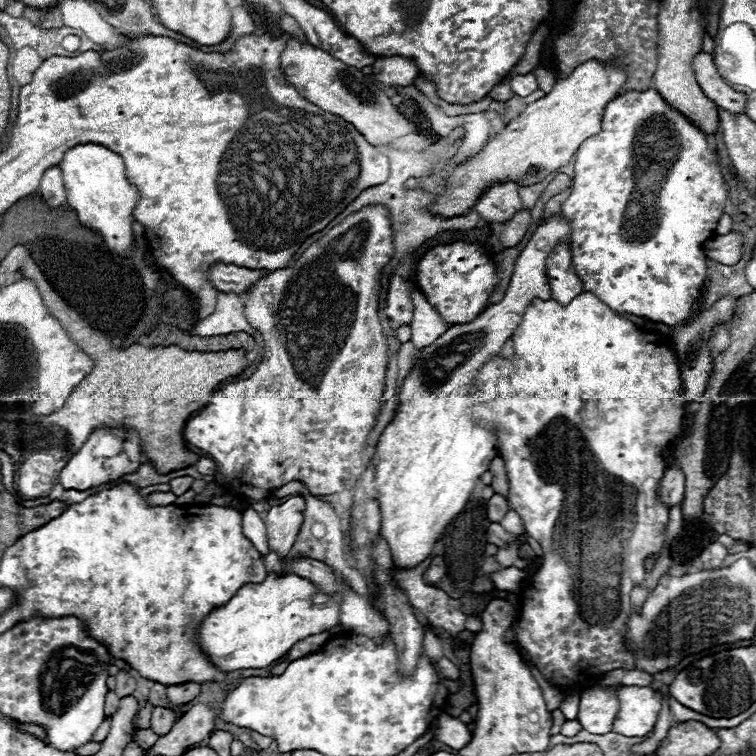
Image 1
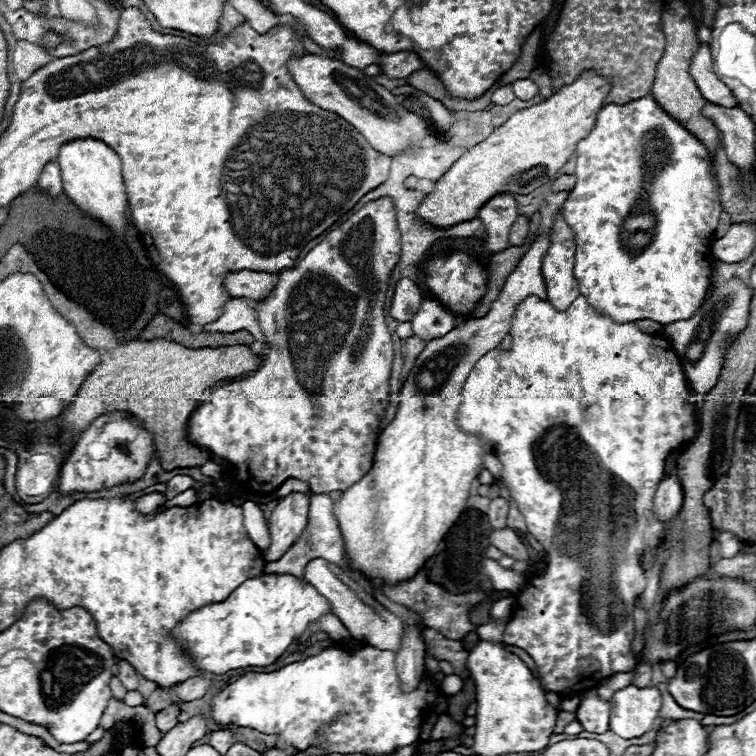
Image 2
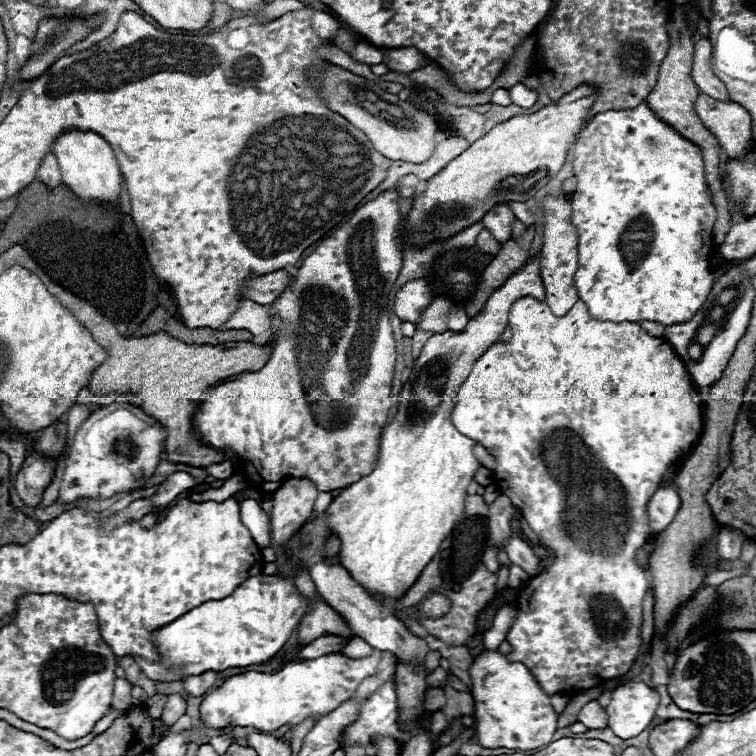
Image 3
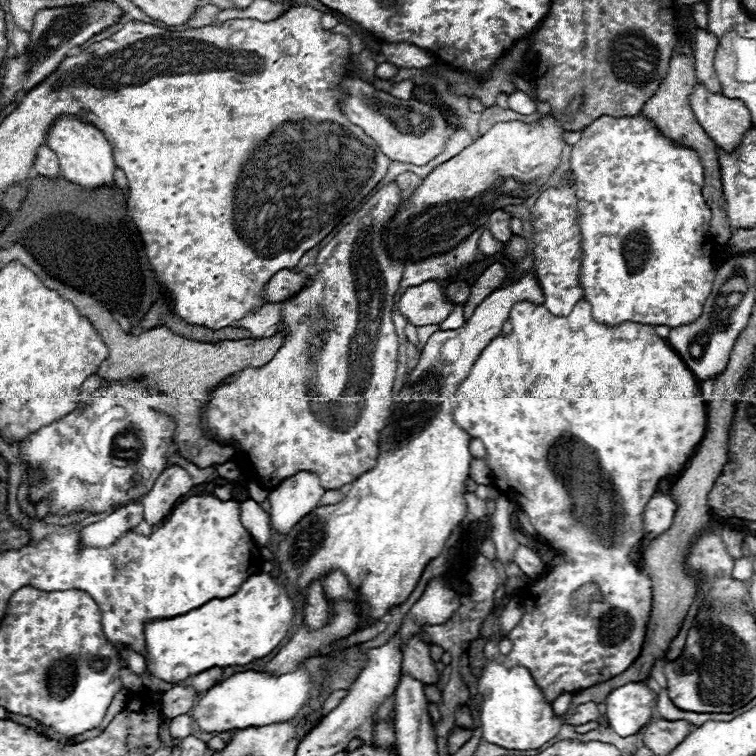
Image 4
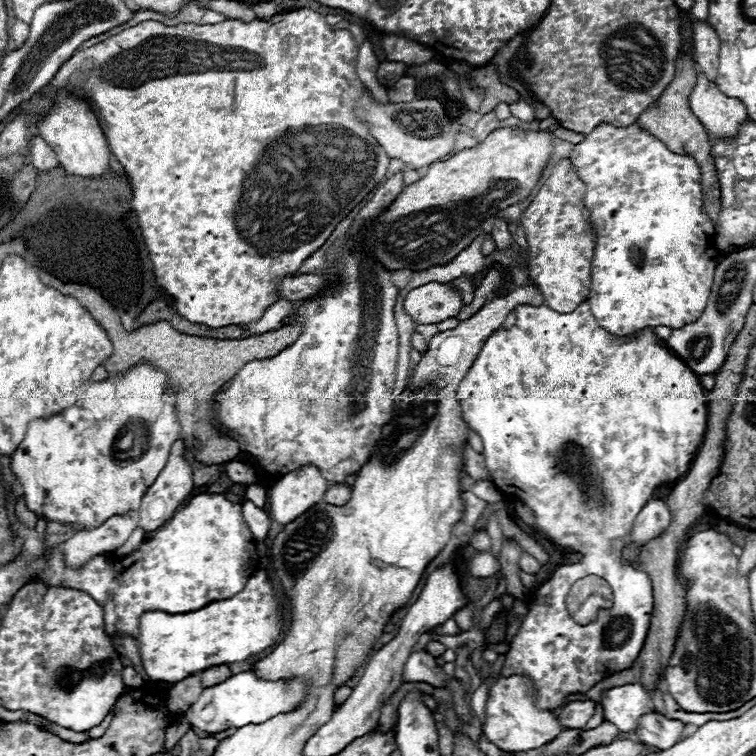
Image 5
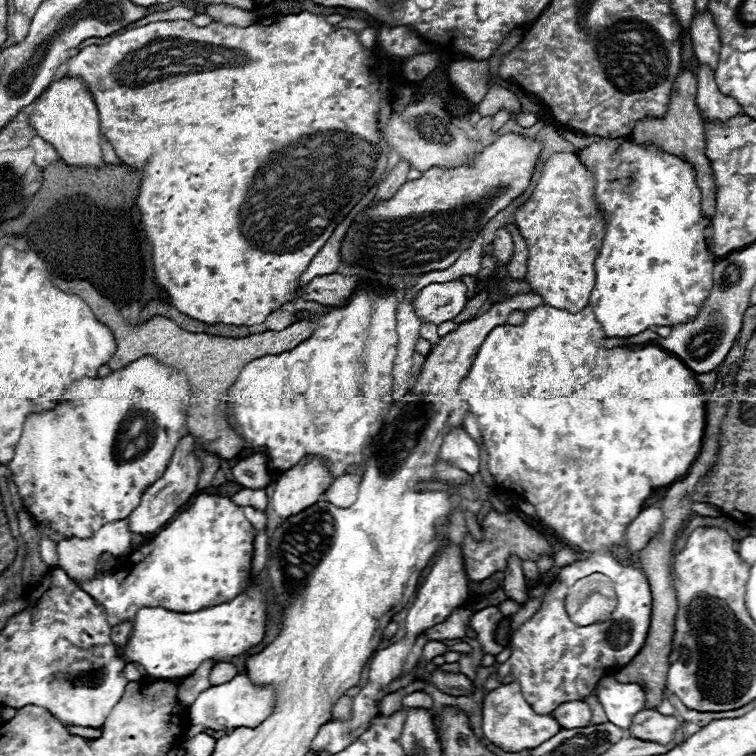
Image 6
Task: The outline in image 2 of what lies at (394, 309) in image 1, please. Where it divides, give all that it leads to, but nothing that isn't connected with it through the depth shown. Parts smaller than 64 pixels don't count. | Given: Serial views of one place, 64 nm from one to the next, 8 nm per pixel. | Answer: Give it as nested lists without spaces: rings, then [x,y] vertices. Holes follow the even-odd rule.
[[[410,278],[398,280],[394,290],[394,300],[390,306],[390,316],[398,322],[410,322],[420,306],[420,300],[422,300],[422,290],[414,280]]]

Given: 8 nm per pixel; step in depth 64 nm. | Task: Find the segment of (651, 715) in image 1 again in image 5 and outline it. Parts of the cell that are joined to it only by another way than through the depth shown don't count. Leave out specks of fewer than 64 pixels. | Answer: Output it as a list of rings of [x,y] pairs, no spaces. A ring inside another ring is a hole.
[[[642,684],[610,688],[602,694],[602,708],[604,718],[612,722],[622,734],[634,732],[638,720],[654,710],[650,694]]]

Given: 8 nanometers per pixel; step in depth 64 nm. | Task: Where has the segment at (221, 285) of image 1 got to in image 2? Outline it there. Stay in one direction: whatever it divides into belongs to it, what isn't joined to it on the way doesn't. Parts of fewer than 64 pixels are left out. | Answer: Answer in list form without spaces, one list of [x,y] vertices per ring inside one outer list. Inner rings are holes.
[[[240,270],[240,272],[228,272],[224,276],[224,290],[230,296],[238,298],[250,298],[250,300],[262,300],[276,284],[276,274],[268,272],[252,272],[252,270]]]

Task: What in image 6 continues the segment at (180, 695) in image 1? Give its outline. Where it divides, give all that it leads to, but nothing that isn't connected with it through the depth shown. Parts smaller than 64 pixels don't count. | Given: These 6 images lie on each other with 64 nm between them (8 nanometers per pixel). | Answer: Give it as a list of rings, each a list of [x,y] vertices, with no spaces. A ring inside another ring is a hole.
[[[220,662],[220,664],[216,664],[216,666],[212,668],[212,672],[210,672],[210,684],[216,686],[216,684],[222,684],[222,682],[228,682],[228,680],[234,678],[236,674],[238,674],[238,672],[236,672],[234,664],[230,664],[230,662]]]

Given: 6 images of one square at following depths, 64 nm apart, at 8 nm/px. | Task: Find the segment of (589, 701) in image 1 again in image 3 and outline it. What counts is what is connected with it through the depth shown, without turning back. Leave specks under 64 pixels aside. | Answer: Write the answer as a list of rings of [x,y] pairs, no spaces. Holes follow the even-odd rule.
[[[590,700],[578,714],[578,722],[582,722],[588,730],[602,730],[608,726],[608,714],[598,704],[598,700]]]

